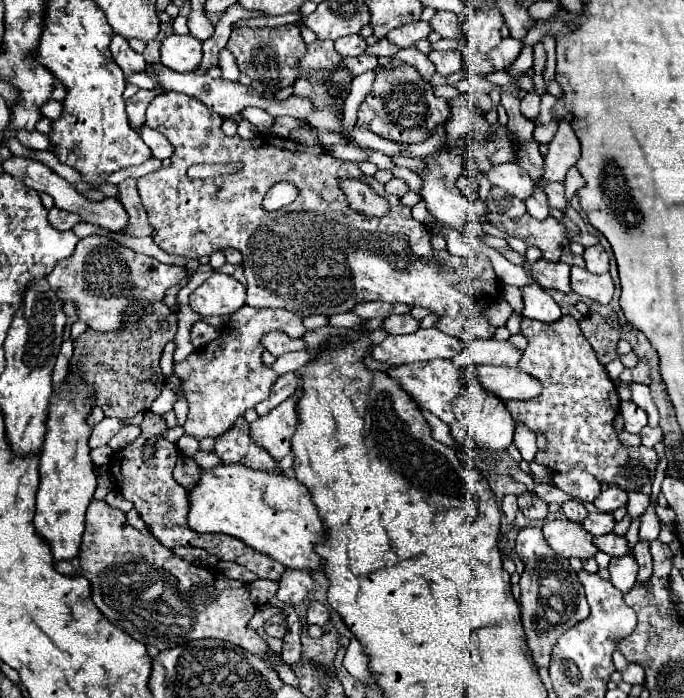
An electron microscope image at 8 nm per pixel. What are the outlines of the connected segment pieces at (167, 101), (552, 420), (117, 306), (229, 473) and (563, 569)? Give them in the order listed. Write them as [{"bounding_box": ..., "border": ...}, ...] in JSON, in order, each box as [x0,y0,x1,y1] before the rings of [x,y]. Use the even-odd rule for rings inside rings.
[{"bounding_box":[137,92,499,342],"border":[[[163,92],[151,100],[147,106],[147,126],[161,132],[171,146],[175,148],[171,156],[171,166],[159,168],[143,178],[139,178],[137,188],[141,192],[143,206],[149,214],[149,224],[155,228],[153,240],[159,244],[161,250],[175,256],[187,258],[201,258],[211,256],[215,250],[223,250],[227,246],[239,250],[243,254],[243,270],[247,280],[247,304],[253,308],[285,308],[301,316],[309,314],[323,314],[333,316],[341,312],[353,310],[355,304],[367,300],[381,300],[381,302],[401,302],[411,306],[425,306],[431,308],[433,314],[439,316],[437,328],[445,334],[457,336],[463,342],[471,342],[477,338],[493,338],[495,327],[491,326],[484,311],[487,306],[485,300],[473,299],[479,296],[497,296],[499,284],[493,268],[485,260],[467,260],[451,256],[449,252],[435,252],[431,246],[431,232],[425,224],[417,222],[411,216],[411,210],[399,202],[397,196],[385,194],[383,184],[377,180],[369,182],[357,164],[343,162],[333,158],[325,148],[319,146],[305,146],[293,142],[289,138],[279,138],[275,134],[255,134],[251,140],[243,140],[239,136],[227,136],[221,130],[223,118],[203,106],[199,100],[179,94],[179,92]],[[201,162],[243,162],[243,170],[231,176],[217,176],[207,180],[189,180],[187,168],[191,164]],[[339,178],[359,178],[367,182],[377,194],[387,196],[391,204],[391,212],[385,218],[365,218],[363,214],[353,212],[347,206],[343,192],[339,190]],[[277,182],[289,182],[299,190],[299,196],[293,204],[277,210],[267,212],[263,208],[263,198],[267,194],[267,186]],[[425,254],[433,254],[443,260],[443,268],[431,268],[423,264],[419,258]]]},{"bounding_box":[505,316,659,494],"border":[[[561,316],[551,324],[523,318],[521,334],[527,336],[529,346],[523,352],[519,370],[531,372],[531,376],[543,384],[543,392],[531,400],[505,402],[505,406],[515,422],[545,434],[547,448],[537,452],[535,462],[549,466],[553,472],[573,468],[587,470],[601,484],[619,484],[623,476],[621,486],[625,490],[651,494],[651,482],[659,458],[653,448],[625,448],[617,440],[614,428],[615,416],[619,412],[617,388],[599,364],[591,344],[587,344],[585,336],[579,332],[579,322],[573,316]]]},{"bounding_box":[47,236,183,332],"border":[[[89,236],[79,240],[71,258],[59,260],[59,264],[55,264],[47,280],[51,290],[63,302],[77,304],[79,318],[85,320],[89,328],[99,332],[113,332],[119,330],[121,314],[133,300],[163,300],[165,290],[179,284],[183,276],[183,266],[169,266],[149,256],[135,254],[129,248],[121,248],[107,236]]]},{"bounding_box":[187,462,323,568],"border":[[[221,462],[215,468],[199,470],[199,480],[187,498],[187,524],[195,532],[225,530],[225,534],[243,540],[247,546],[271,556],[287,568],[321,568],[323,560],[315,556],[315,542],[323,540],[323,524],[307,488],[295,478]]]},{"bounding_box":[515,528,589,668],"border":[[[523,528],[519,530],[515,552],[519,554],[525,570],[521,574],[521,620],[527,634],[529,648],[533,652],[533,660],[539,668],[549,666],[551,662],[551,648],[555,646],[557,638],[567,632],[577,622],[589,616],[589,606],[585,600],[585,592],[581,582],[577,580],[577,572],[569,566],[569,562],[551,552],[549,544],[545,542],[539,528]]]}]

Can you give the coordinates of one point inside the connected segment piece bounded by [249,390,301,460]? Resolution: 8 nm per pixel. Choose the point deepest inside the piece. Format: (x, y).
(274, 431)

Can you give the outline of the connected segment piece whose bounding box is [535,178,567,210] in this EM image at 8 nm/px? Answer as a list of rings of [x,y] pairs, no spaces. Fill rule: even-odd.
[[[543,178],[535,180],[535,186],[543,186],[545,188],[545,194],[547,194],[547,204],[551,208],[557,208],[557,210],[565,210],[567,202],[565,202],[565,188],[561,182],[547,182]]]

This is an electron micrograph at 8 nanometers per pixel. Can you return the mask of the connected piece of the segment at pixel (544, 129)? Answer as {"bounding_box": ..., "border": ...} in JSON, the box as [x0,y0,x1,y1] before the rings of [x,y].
{"bounding_box":[535,122,557,144],"border":[[[549,122],[549,124],[545,124],[545,126],[537,126],[537,128],[535,128],[535,140],[537,140],[539,144],[549,144],[549,142],[553,140],[555,132],[557,132],[557,124],[555,124],[555,122]]]}

